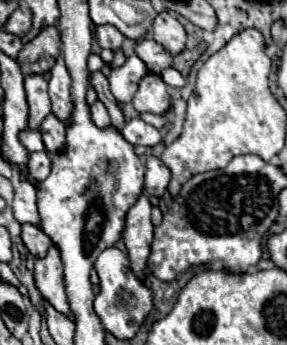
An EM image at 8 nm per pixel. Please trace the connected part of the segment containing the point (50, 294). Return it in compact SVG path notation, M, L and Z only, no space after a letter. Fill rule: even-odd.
M51 245L45 257L35 259L35 285L39 293L53 305L57 311L73 319L63 285L63 263L57 245Z

